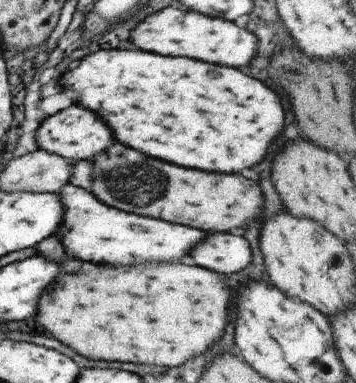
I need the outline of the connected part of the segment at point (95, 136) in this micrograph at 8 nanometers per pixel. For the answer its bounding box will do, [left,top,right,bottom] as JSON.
[35,104,115,162]

